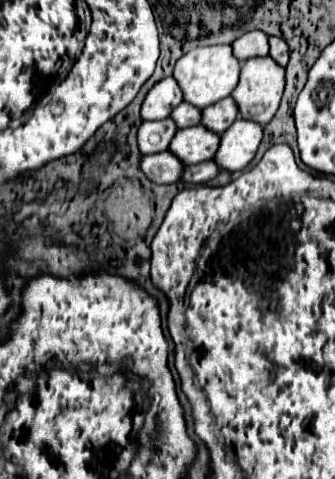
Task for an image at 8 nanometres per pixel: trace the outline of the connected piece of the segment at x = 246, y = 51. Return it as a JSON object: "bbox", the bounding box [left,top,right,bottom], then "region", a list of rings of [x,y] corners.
{"bbox":[232,29,270,61],"region":[[[260,29],[248,31],[248,33],[244,33],[242,37],[238,37],[232,43],[232,49],[234,49],[234,55],[240,61],[246,61],[250,57],[264,57],[270,51],[268,35],[264,31],[260,31]]]}

